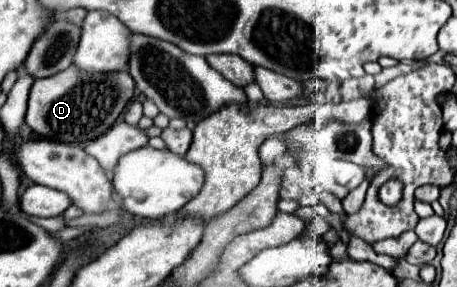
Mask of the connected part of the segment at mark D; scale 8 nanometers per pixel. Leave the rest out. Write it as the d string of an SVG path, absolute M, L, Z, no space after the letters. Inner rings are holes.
M76 65L62 73L46 79L36 79L30 89L26 123L38 135L62 141L62 143L84 143L102 137L116 119L122 115L134 95L134 79L128 71L118 73L82 73ZM90 115L90 125L88 125Z

